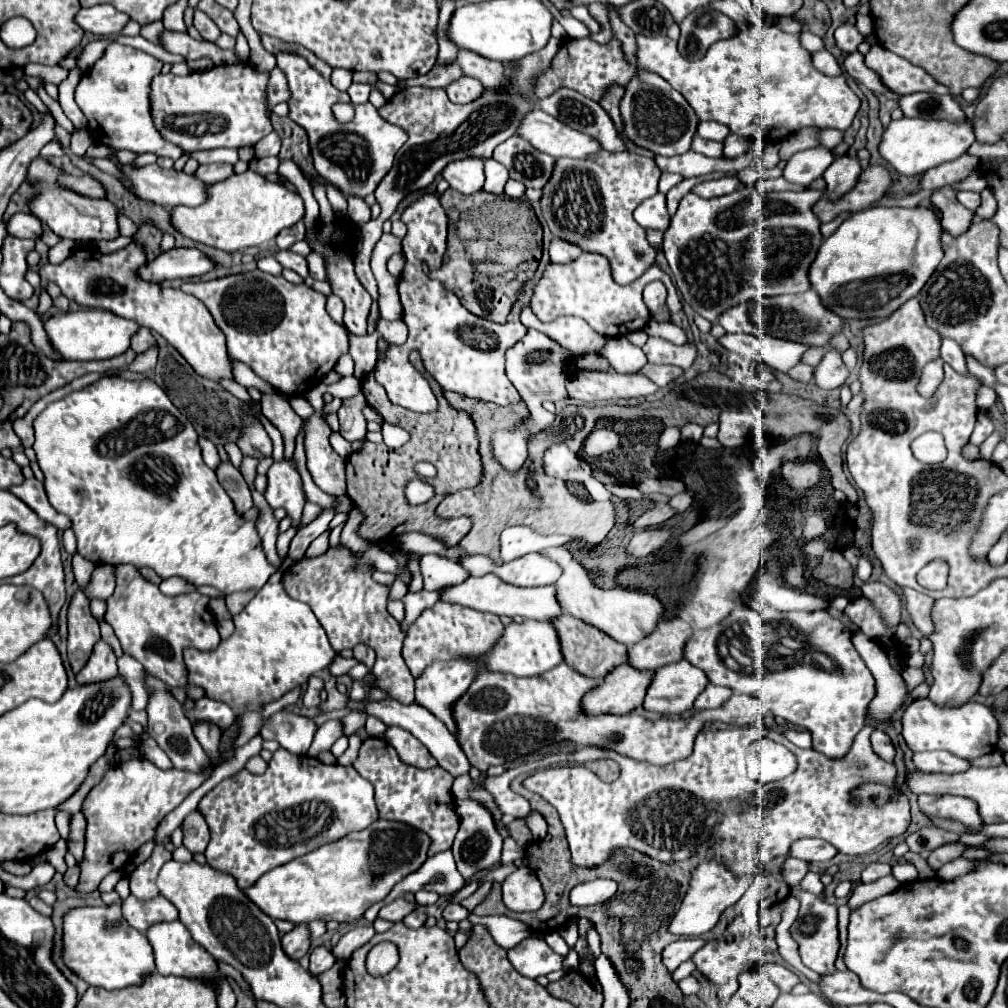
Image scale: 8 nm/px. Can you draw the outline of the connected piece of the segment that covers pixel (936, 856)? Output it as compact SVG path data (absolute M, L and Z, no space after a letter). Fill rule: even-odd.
M953 842L953 844L943 844L943 846L935 848L935 850L929 854L927 864L929 864L933 870L939 870L943 864L947 864L947 862L959 858L963 850L965 850L963 844L955 844L955 842Z

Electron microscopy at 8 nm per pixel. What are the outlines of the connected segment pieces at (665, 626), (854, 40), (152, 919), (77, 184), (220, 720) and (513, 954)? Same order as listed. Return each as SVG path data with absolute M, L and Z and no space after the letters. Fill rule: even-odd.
M663 620L657 628L627 648L627 662L637 670L655 670L659 666L677 662L683 658L683 644L693 634L693 628L679 620Z
M843 24L843 26L839 26L839 28L835 30L835 44L837 44L837 48L839 48L841 52L845 52L845 54L855 52L857 46L859 46L863 40L865 40L865 38L863 38L863 36L857 32L857 28L851 26L851 24Z
M129 896L121 906L125 920L139 932L147 932L153 924L165 920L177 920L177 908L163 896L153 900L137 900L135 896Z
M65 174L58 179L58 183L72 191L89 198L105 198L105 192L97 180L91 176L73 176Z
M211 698L195 700L193 708L185 708L185 716L191 720L191 724L195 724L197 720L209 720L211 724L217 724L221 732L227 732L235 722L235 712L227 704Z
M529 936L517 946L509 948L507 956L509 962L513 962L513 968L527 978L537 978L553 970L563 970L563 956L553 952L543 938Z

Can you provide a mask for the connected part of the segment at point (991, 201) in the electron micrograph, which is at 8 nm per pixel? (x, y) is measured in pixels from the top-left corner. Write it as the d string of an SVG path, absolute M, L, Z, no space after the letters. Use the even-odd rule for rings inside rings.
M985 188L985 190L981 192L981 198L983 198L983 202L981 202L981 206L975 210L975 214L977 214L979 218L993 218L995 212L997 212L997 200L995 200L993 192L991 192L989 188Z

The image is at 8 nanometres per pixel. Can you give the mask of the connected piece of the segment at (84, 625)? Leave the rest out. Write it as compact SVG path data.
M81 590L75 592L69 604L69 638L67 638L67 658L73 674L77 674L89 660L93 646L99 640L99 622L89 612L89 600Z

